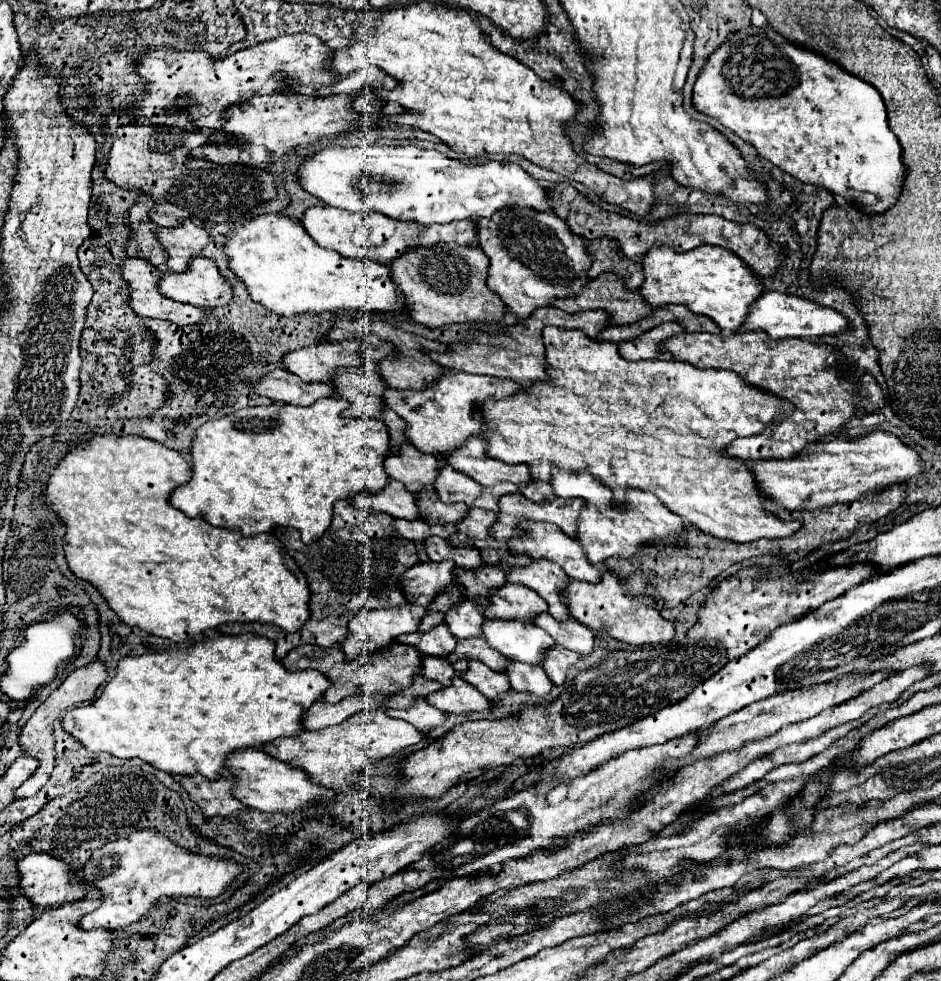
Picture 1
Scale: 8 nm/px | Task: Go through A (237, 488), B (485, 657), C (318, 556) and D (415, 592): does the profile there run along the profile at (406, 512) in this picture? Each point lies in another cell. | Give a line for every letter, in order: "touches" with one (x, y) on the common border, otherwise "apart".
A: touches (370, 491)
B: apart
C: touches (370, 511)
D: apart

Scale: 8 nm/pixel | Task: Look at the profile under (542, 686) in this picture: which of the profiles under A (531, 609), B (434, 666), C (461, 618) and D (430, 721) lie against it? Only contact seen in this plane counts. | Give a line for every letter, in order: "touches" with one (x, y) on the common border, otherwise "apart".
A: apart
B: apart
C: apart
D: apart

